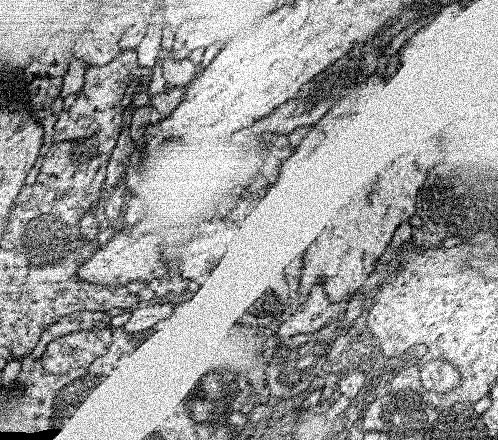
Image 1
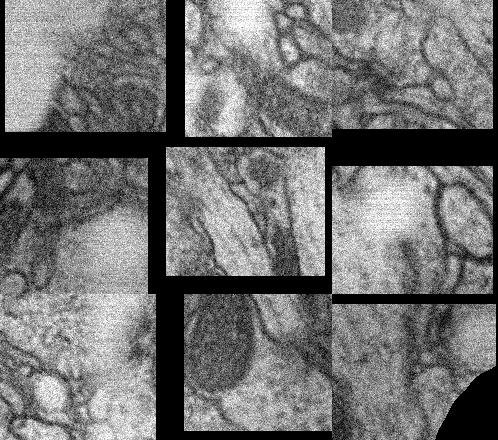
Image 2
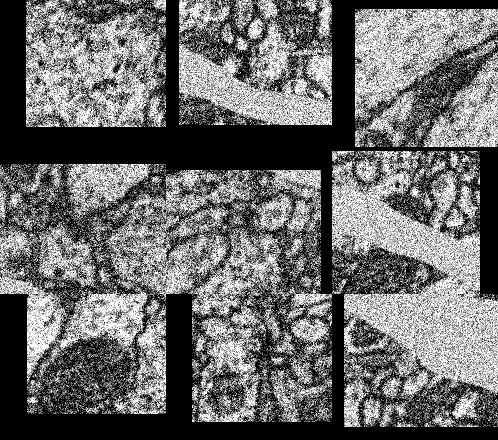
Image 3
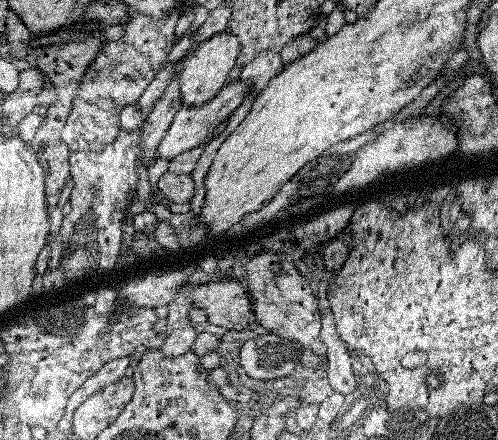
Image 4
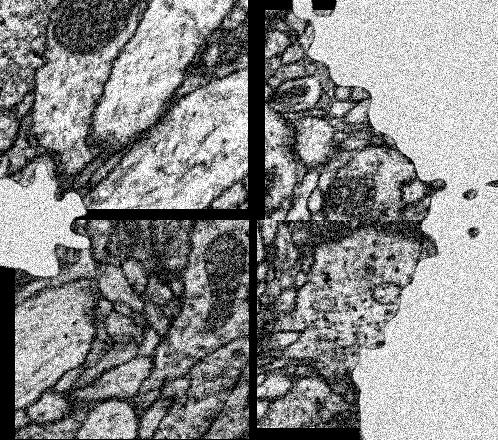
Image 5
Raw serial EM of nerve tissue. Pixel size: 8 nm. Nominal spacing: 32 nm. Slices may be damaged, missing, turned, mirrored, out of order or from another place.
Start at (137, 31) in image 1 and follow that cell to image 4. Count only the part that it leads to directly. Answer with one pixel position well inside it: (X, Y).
(132, 118)

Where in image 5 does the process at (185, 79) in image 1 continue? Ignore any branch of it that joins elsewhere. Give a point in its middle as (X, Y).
(119, 327)

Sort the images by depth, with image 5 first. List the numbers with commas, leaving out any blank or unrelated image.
5, 4, 3, 2, 1

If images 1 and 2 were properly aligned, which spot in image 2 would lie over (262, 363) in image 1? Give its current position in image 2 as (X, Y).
(145, 75)

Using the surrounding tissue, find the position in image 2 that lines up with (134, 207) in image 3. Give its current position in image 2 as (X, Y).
(197, 235)

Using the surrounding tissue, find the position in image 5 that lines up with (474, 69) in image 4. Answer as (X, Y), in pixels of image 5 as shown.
(69, 183)

